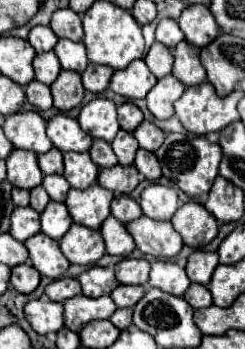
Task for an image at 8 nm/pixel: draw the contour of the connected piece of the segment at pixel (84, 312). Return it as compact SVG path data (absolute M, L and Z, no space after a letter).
M77 295L67 299L63 305L65 305L65 327L69 327L75 333L79 333L83 325L87 325L89 321L109 319L117 309L117 305L109 295L99 299Z

